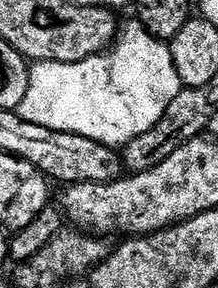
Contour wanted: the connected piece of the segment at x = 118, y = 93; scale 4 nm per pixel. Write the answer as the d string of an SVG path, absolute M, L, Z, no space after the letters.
M140 20L124 23L119 37L111 48L82 62L33 62L29 67L27 96L16 108L16 114L39 128L87 136L104 146L124 148L135 136L151 132L167 112L171 100L179 96L183 83L175 68L172 49L162 39L154 36Z

